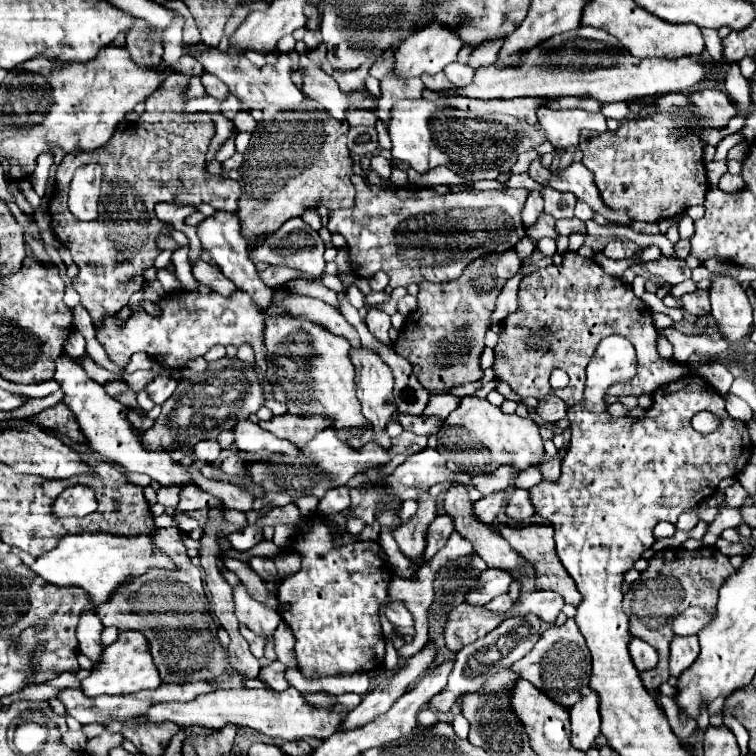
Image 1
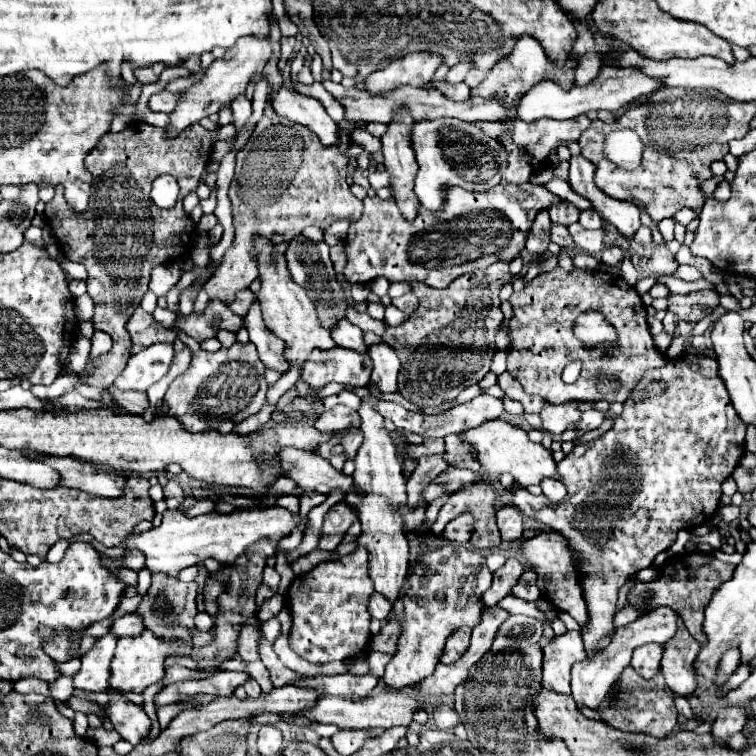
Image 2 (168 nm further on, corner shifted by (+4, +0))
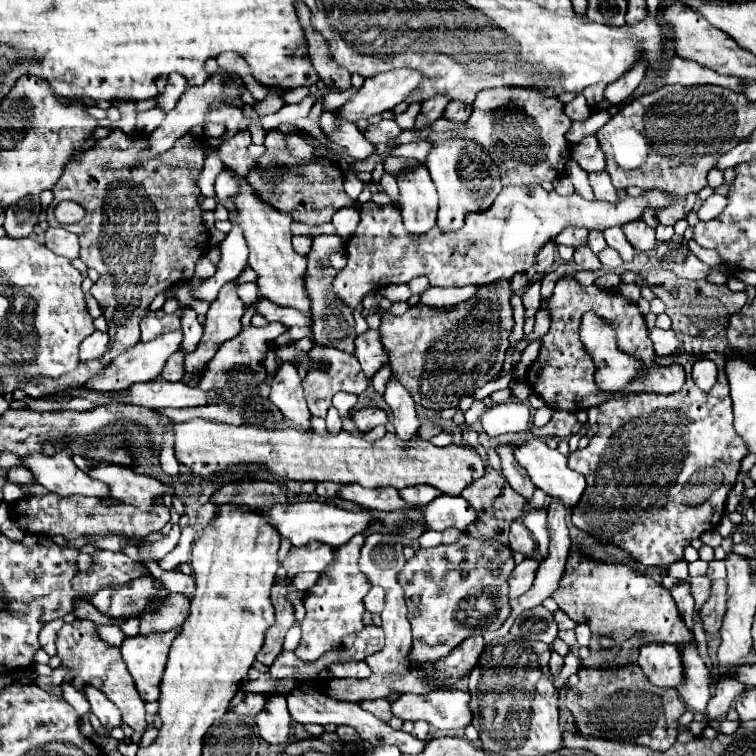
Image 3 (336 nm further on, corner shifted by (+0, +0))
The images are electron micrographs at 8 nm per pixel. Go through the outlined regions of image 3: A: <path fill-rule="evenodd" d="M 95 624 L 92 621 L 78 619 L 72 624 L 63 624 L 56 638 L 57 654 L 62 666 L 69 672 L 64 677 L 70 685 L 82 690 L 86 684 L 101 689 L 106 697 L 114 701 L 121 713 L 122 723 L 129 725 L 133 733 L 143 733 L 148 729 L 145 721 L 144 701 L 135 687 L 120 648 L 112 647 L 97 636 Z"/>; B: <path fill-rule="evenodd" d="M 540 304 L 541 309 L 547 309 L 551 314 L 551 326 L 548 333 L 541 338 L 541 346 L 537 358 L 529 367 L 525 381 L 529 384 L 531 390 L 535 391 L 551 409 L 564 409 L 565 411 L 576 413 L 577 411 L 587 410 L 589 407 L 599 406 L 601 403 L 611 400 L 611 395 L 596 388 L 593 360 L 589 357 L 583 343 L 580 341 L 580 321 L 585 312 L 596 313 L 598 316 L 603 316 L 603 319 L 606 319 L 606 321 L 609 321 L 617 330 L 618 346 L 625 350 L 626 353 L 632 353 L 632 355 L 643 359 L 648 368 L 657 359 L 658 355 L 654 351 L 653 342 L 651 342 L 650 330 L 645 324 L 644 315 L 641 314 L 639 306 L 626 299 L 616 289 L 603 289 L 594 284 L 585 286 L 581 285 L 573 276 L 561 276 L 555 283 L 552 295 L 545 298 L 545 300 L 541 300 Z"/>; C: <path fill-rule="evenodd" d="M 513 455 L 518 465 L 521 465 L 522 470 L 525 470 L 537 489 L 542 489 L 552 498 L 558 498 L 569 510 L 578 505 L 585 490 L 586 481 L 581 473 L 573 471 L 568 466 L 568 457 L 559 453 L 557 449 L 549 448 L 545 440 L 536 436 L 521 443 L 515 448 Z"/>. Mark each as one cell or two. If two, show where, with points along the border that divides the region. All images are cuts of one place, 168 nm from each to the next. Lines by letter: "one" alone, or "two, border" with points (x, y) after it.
A: one
B: one
C: one

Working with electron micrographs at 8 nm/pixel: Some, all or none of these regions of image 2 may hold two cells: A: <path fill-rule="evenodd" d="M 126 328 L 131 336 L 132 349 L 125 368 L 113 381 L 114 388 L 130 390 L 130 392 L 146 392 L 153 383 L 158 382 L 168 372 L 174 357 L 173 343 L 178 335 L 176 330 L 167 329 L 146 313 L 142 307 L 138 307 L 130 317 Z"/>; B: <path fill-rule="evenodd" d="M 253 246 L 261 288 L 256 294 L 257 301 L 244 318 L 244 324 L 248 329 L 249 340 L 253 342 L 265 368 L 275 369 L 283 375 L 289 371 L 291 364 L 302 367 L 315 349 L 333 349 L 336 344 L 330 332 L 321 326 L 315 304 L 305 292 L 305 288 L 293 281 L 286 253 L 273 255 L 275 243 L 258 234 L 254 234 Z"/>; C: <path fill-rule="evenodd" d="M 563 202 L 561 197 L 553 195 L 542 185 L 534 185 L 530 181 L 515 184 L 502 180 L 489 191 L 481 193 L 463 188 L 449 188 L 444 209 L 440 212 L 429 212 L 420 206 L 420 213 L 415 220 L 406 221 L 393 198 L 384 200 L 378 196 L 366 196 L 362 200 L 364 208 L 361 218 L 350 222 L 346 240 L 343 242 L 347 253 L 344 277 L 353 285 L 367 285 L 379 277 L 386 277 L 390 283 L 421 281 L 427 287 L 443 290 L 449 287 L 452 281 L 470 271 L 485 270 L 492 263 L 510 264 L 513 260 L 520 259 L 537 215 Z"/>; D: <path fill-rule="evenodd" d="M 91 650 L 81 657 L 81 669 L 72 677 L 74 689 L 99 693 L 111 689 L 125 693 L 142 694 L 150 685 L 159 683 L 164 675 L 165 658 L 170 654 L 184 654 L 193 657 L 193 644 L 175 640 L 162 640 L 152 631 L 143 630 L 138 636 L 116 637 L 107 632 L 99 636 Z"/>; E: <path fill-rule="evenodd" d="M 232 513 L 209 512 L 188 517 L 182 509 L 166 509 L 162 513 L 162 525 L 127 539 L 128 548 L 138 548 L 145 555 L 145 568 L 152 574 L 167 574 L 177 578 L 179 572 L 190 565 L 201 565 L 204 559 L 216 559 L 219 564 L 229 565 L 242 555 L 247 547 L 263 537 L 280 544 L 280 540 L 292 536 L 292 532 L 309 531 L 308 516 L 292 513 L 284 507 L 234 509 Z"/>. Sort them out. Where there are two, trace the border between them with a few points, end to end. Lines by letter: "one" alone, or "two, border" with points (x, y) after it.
A: two, border (172, 343), (168, 341), (155, 342), (131, 354)
B: two, border (257, 300), (264, 324), (283, 341), (283, 354), (290, 364)
C: one
D: two, border (118, 637), (109, 664), (108, 685), (111, 688)
E: one

